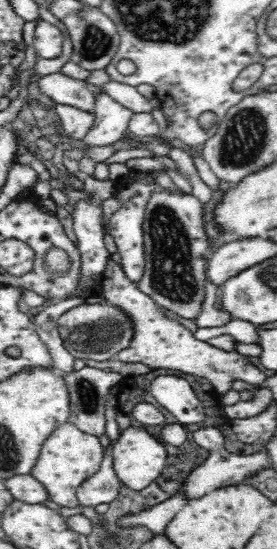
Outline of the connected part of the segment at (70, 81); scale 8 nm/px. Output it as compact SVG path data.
M58 71L44 75L38 85L56 104L64 103L85 111L95 109L94 91L86 80L79 80Z

